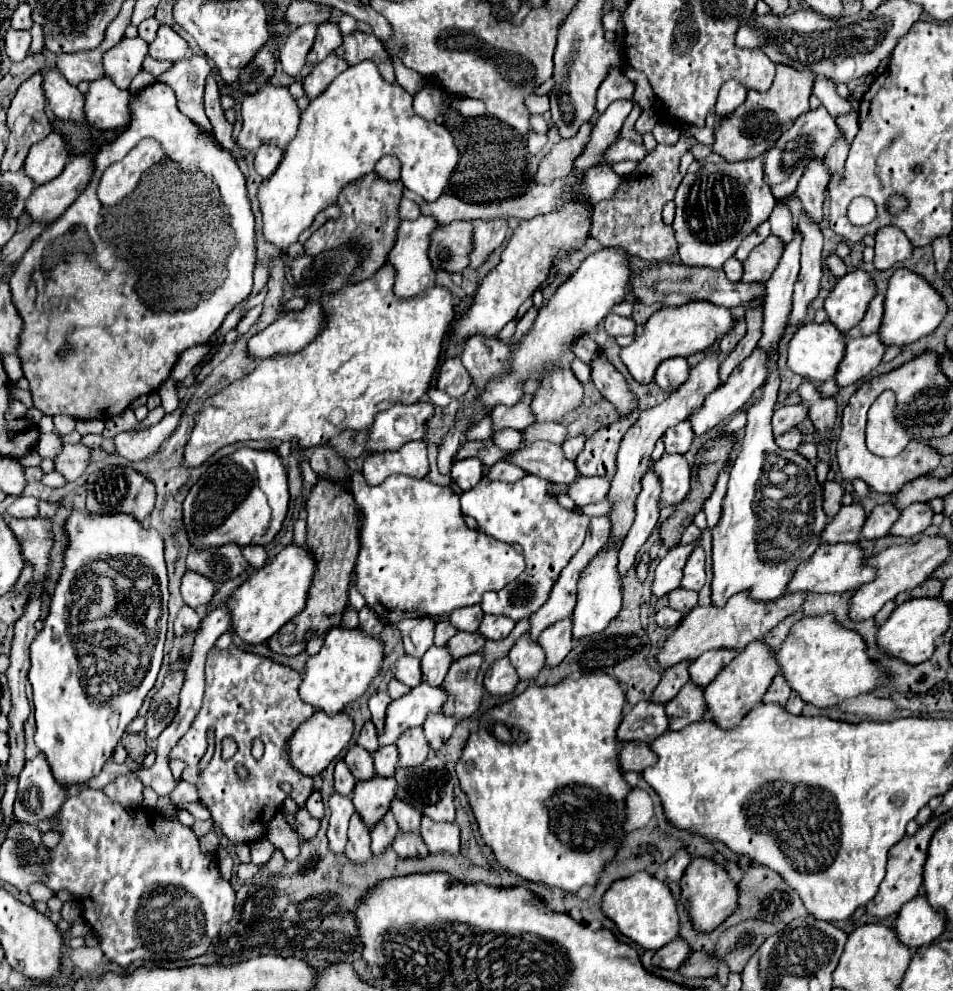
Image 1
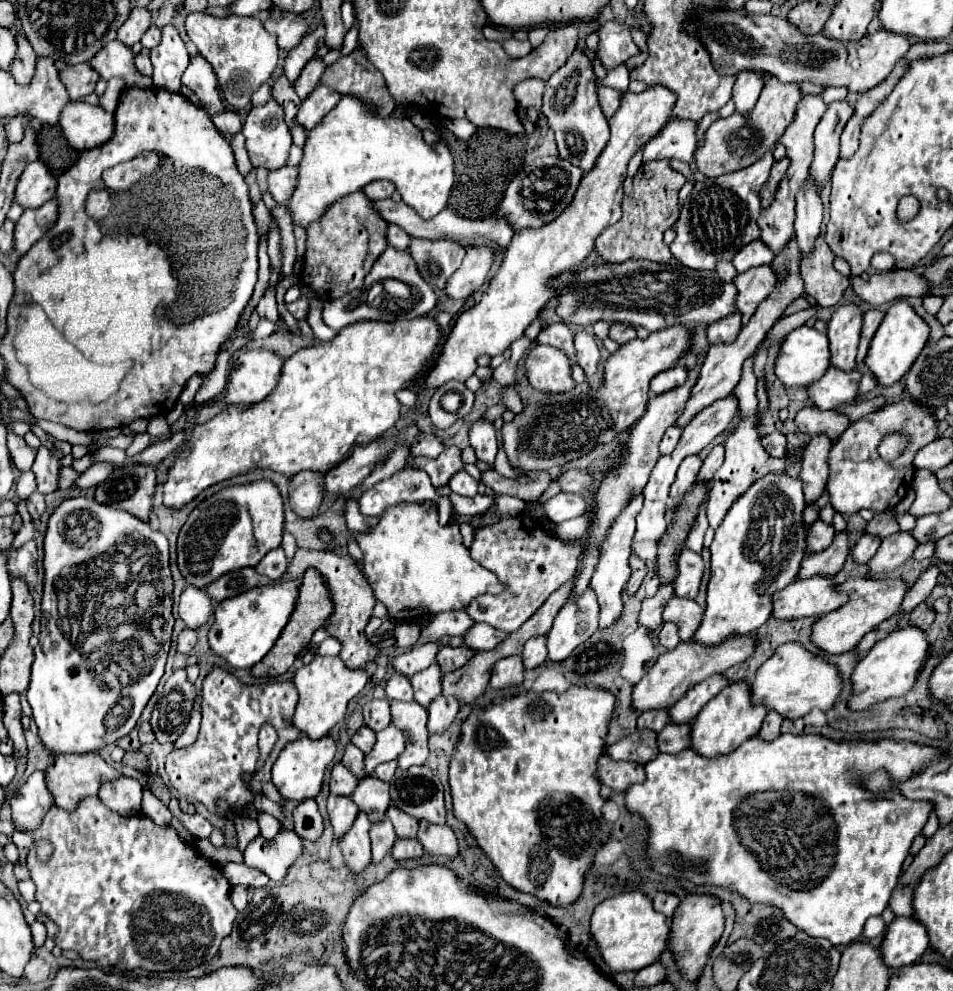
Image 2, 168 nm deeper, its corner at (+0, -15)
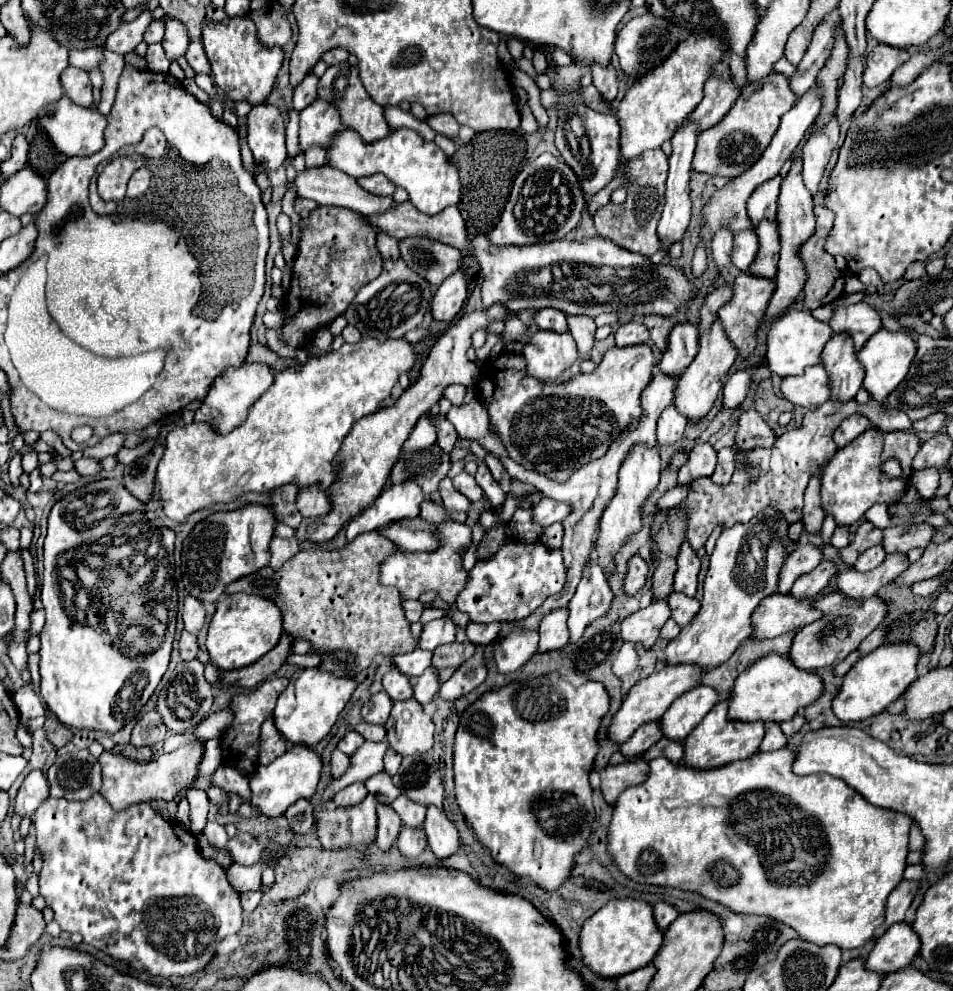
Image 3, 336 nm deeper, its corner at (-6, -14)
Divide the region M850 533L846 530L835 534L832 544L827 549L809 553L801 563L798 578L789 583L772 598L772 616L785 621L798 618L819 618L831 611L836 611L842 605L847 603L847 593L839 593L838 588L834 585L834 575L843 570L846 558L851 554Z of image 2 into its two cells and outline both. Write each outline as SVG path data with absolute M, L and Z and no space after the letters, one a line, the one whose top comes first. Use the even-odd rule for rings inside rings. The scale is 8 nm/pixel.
M846 530L835 534L827 549L809 553L801 563L798 578L810 578L818 574L834 576L843 570L846 558L851 554L850 533Z
M818 574L797 578L772 598L772 616L785 621L819 618L847 603L847 593L839 593L834 577Z

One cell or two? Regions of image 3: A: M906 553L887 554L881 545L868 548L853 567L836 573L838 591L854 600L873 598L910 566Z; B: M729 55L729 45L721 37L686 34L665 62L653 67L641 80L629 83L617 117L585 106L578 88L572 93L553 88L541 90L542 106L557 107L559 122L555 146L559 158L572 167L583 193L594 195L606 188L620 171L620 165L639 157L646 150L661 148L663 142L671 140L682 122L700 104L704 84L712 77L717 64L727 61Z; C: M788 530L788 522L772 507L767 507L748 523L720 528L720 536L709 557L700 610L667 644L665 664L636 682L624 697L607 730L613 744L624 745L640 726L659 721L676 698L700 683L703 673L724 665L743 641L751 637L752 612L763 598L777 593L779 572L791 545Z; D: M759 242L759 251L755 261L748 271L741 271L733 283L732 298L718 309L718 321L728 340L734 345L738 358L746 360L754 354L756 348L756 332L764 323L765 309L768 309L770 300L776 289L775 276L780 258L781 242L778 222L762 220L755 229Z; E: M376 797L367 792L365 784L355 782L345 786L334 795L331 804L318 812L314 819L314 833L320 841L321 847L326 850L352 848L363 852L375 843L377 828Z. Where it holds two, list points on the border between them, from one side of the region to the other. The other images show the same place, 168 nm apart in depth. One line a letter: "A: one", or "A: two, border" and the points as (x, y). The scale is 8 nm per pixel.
A: two, border (887, 554), (877, 566), (868, 571), (860, 571), (853, 567)
B: two, border (617, 117), (620, 128), (618, 141), (620, 161), (622, 163)
C: two, border (664, 664), (692, 663), (703, 672)
D: two, border (745, 272), (758, 277), (774, 279)
E: two, border (369, 793), (362, 801), (354, 805), (335, 806), (331, 804)

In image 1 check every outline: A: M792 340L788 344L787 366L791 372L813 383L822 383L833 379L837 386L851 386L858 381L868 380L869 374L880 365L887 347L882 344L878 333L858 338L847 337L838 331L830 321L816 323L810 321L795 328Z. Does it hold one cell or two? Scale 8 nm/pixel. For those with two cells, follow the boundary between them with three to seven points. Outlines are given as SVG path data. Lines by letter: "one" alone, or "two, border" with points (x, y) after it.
A: two, border (847, 337), (845, 339), (843, 356), (837, 364), (833, 379)

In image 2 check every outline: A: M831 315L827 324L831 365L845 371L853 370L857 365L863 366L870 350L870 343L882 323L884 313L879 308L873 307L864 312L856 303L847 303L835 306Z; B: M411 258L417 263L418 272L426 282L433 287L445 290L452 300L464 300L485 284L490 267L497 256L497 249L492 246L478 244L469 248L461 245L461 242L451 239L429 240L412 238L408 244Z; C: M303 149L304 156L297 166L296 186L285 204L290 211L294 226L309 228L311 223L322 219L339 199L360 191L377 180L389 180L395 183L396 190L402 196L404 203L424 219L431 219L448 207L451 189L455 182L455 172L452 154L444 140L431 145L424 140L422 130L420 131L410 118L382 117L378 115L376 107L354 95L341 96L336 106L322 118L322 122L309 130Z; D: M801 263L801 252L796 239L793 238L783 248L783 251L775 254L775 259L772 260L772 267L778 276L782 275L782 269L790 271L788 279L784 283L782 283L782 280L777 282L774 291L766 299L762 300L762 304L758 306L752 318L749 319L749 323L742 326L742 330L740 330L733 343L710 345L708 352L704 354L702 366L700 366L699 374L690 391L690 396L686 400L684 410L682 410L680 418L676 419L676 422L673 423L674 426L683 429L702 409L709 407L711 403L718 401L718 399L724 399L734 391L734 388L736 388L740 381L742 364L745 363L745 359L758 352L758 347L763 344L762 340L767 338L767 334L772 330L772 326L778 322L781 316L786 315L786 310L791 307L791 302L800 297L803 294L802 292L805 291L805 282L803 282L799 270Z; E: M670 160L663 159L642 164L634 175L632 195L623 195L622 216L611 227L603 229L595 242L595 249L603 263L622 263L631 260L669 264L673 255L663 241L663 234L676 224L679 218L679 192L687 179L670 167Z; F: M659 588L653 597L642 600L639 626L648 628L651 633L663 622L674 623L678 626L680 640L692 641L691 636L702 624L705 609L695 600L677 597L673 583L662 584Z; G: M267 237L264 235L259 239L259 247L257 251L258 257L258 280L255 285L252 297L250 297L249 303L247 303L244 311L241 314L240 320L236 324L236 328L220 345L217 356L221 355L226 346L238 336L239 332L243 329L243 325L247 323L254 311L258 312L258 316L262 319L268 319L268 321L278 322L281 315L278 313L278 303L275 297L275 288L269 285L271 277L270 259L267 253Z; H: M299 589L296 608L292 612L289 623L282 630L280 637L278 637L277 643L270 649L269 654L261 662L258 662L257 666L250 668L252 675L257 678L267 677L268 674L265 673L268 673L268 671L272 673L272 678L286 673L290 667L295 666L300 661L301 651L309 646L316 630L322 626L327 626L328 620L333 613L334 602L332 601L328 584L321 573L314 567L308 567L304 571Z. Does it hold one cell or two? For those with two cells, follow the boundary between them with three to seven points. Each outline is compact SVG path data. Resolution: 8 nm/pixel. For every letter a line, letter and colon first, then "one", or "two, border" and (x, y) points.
A: two, border (865, 312), (862, 315), (860, 336), (855, 356), (855, 361), (858, 364)
B: two, border (467, 248), (459, 267), (445, 282), (445, 289)
C: one
D: one
E: one
F: two, border (674, 594), (663, 607), (663, 621)
G: two, border (269, 285), (262, 293), (255, 309)
H: one

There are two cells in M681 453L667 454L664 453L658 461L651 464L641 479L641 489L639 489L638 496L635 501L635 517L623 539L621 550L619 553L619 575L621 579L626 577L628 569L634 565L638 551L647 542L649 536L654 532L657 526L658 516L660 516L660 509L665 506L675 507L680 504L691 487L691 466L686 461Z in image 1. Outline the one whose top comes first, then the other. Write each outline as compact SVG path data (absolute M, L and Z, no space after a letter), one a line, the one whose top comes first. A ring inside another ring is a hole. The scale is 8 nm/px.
M664 453L651 464L662 485L661 508L680 504L691 487L691 466L681 453Z
M650 467L641 479L641 489L635 501L635 517L623 539L619 553L619 575L626 577L634 565L638 551L647 542L657 526L661 509L662 485L659 474Z

